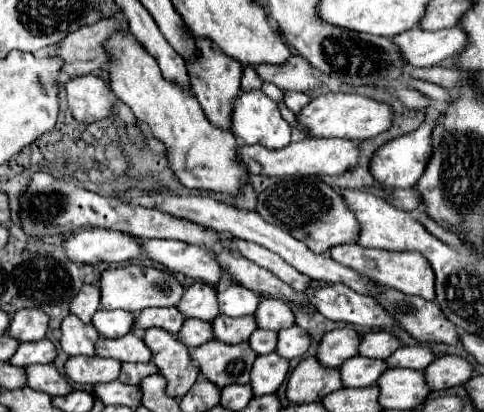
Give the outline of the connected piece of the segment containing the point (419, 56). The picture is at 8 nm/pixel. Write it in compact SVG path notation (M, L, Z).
M455 26L447 30L405 30L391 38L393 44L401 50L401 58L413 68L429 68L447 58L453 58L465 48L465 32Z

